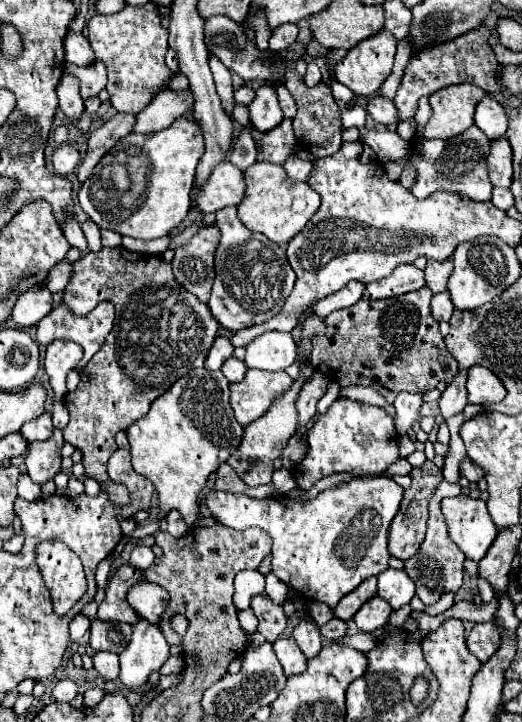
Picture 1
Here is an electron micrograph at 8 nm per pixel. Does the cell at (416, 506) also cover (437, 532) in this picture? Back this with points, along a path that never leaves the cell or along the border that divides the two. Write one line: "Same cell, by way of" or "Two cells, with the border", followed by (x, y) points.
Two cells, with the border (405, 562), (417, 553), (418, 547), (421, 547), (421, 544), (424, 542), (428, 528), (428, 505), (434, 491), (437, 491), (443, 479)

